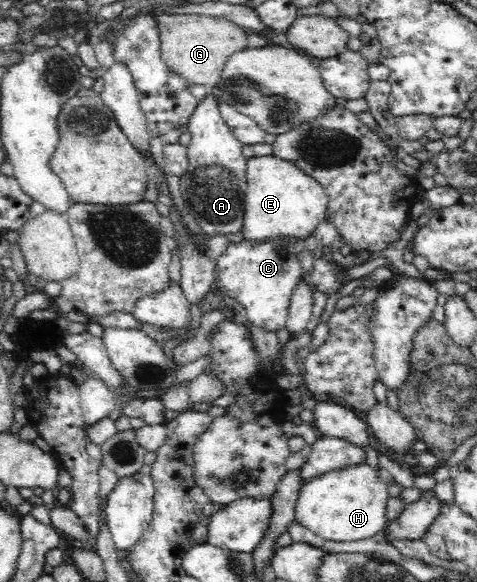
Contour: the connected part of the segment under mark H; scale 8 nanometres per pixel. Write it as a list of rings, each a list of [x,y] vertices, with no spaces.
[[[361,464],[349,466],[340,470],[333,470],[319,477],[313,477],[301,485],[294,519],[300,525],[311,530],[317,536],[329,541],[359,541],[373,538],[377,533],[384,531],[387,518],[388,485],[380,478],[377,469],[371,465]]]

